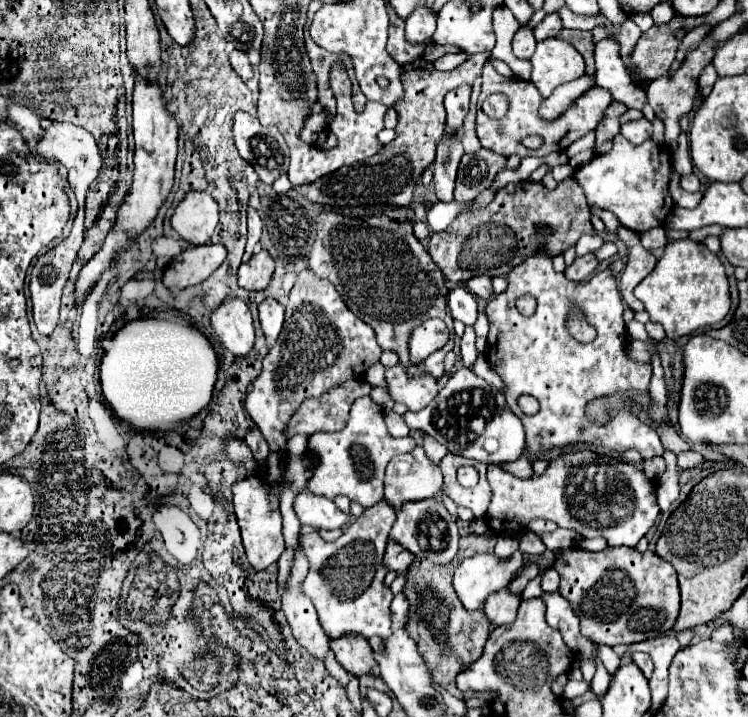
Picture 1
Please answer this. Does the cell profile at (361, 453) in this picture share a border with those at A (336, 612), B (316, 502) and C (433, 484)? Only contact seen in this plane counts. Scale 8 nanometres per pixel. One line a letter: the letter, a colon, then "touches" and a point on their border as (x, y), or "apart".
A: touches (374, 503)
B: touches (318, 494)
C: touches (387, 464)

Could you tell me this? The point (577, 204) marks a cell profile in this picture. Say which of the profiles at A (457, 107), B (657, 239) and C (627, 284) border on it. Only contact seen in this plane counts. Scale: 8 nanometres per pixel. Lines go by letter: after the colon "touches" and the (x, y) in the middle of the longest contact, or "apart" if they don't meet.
A: apart
B: apart
C: apart

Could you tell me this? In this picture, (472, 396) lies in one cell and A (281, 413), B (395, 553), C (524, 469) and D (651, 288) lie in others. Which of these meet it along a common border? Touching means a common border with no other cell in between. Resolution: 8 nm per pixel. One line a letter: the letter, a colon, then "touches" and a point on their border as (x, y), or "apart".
A: apart
B: apart
C: touches (512, 460)
D: apart

